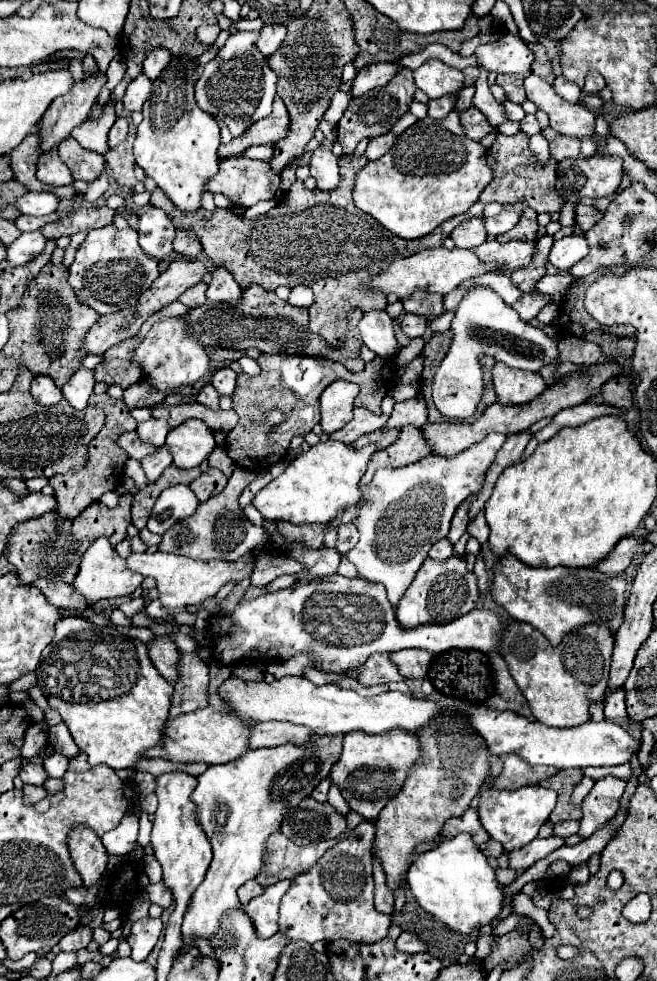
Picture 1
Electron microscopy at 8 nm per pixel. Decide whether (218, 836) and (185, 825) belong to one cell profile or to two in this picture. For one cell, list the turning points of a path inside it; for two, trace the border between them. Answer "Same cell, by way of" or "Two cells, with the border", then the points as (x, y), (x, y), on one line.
Two cells, with the border (186, 909), (193, 892), (205, 879), (205, 875), (212, 862), (211, 843), (196, 821), (196, 804), (190, 799), (197, 785), (196, 777)

